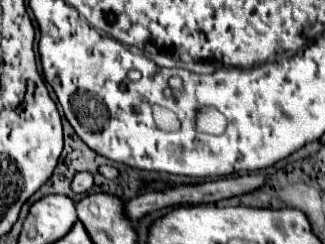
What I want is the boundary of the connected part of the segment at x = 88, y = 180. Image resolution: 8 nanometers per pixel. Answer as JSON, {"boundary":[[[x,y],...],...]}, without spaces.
{"boundary":[[[79,172],[79,174],[75,174],[75,178],[73,178],[73,182],[71,182],[71,190],[73,190],[75,194],[87,192],[91,186],[93,186],[93,176],[91,176],[89,172]]]}

